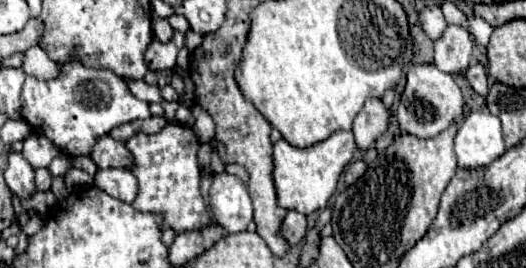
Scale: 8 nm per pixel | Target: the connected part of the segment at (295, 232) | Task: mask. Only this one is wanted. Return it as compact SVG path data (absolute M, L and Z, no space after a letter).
M287 211L279 233L289 245L295 245L305 237L305 227L307 227L305 215L301 215L299 211Z

